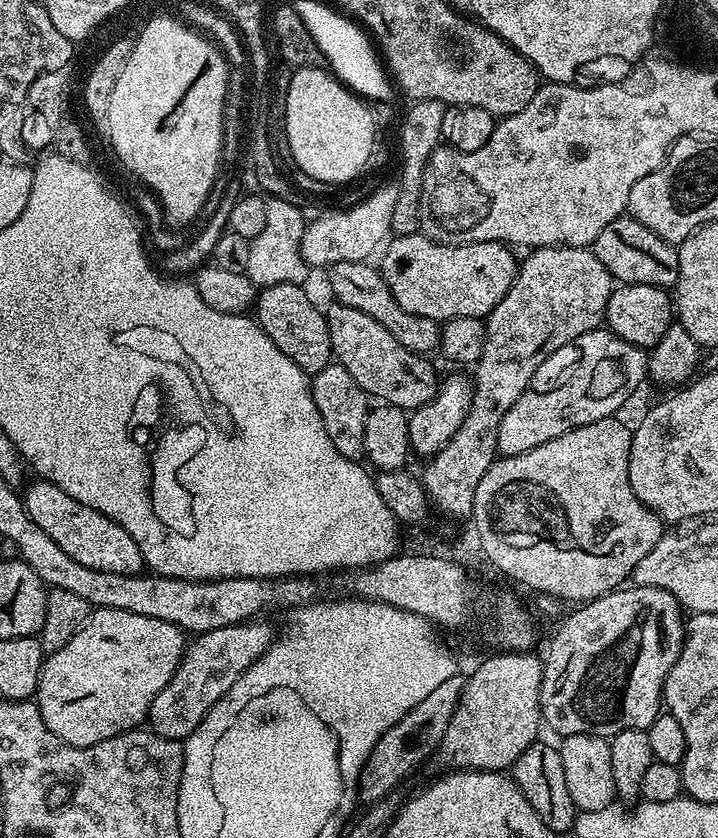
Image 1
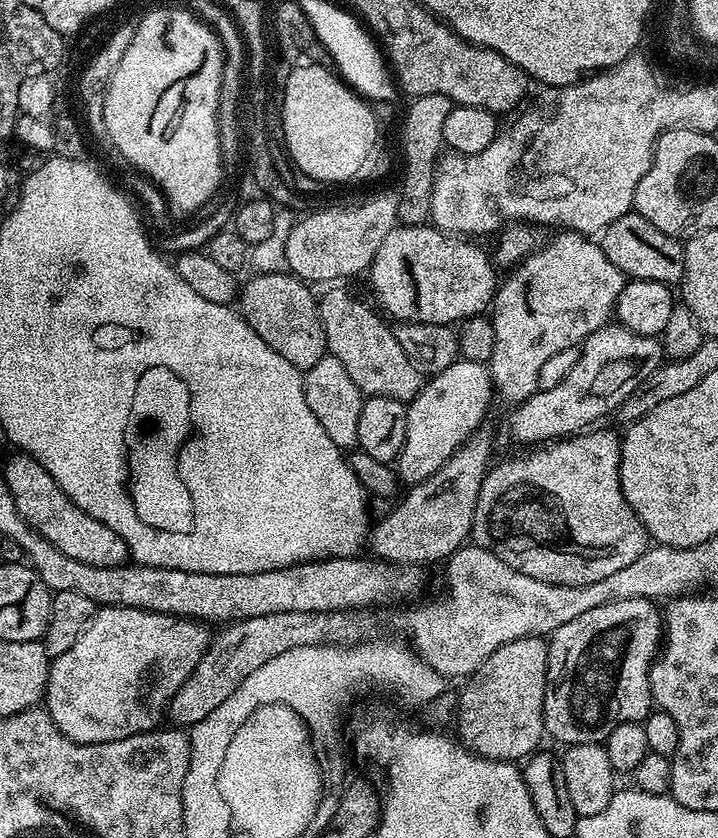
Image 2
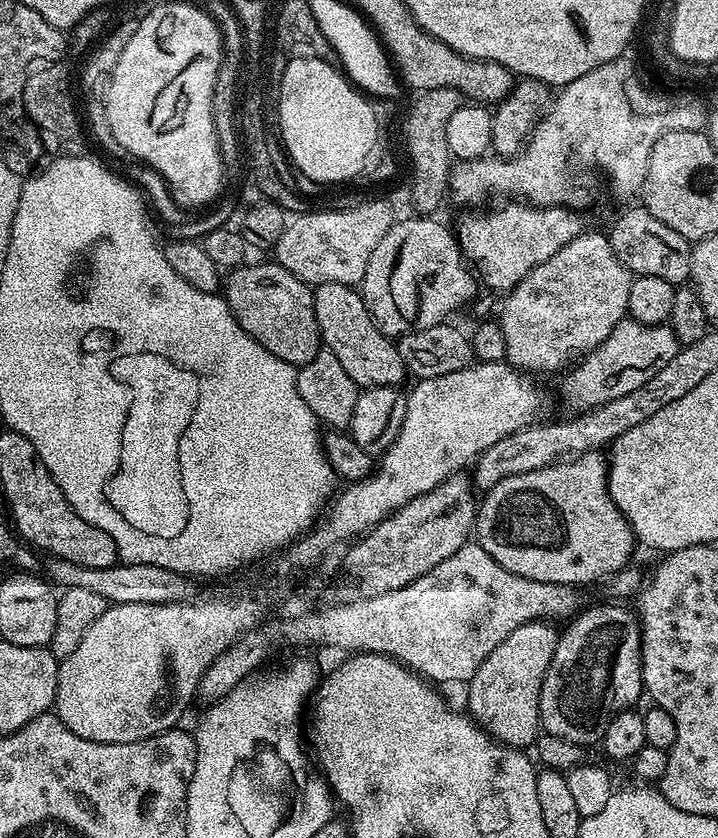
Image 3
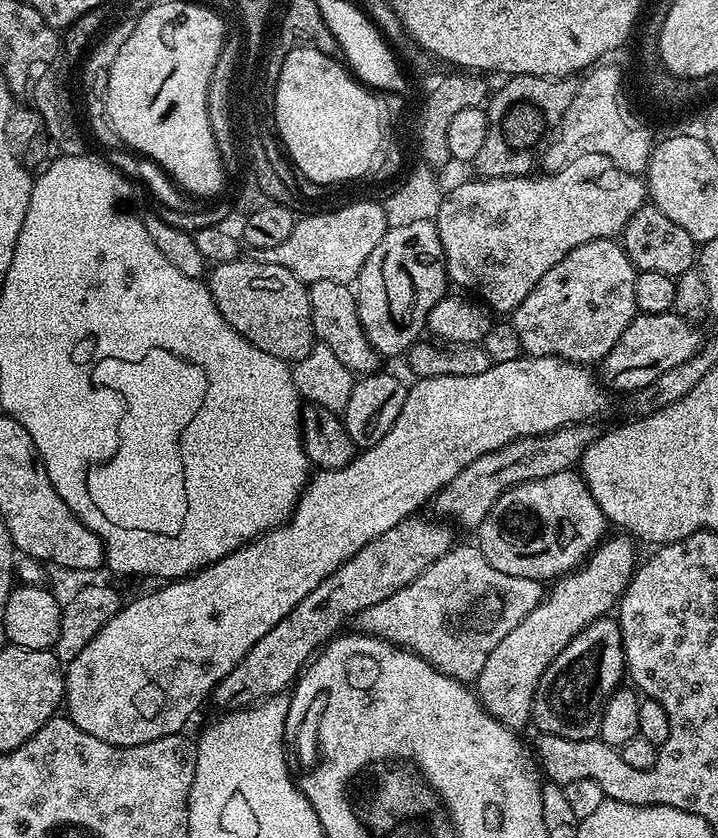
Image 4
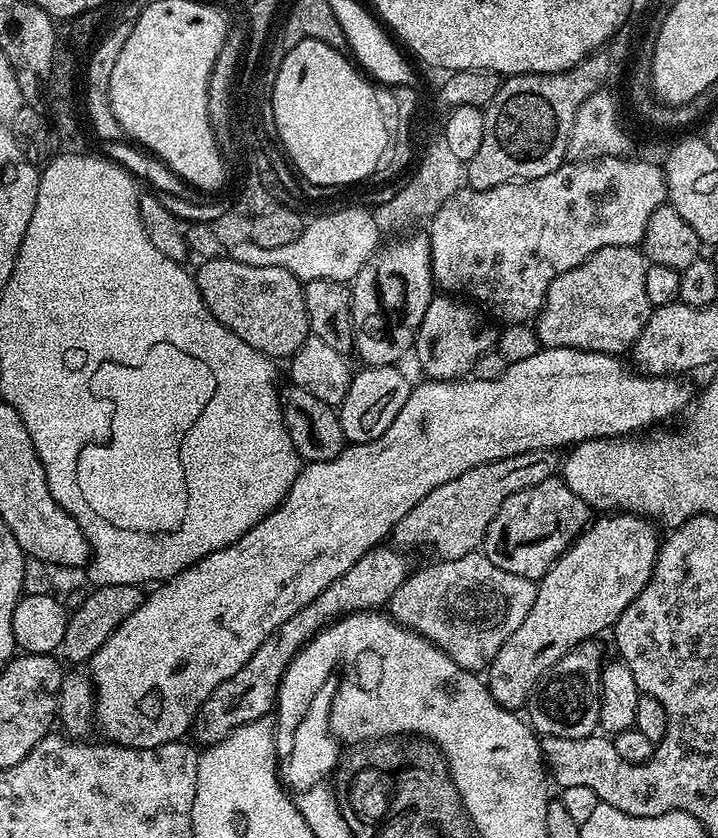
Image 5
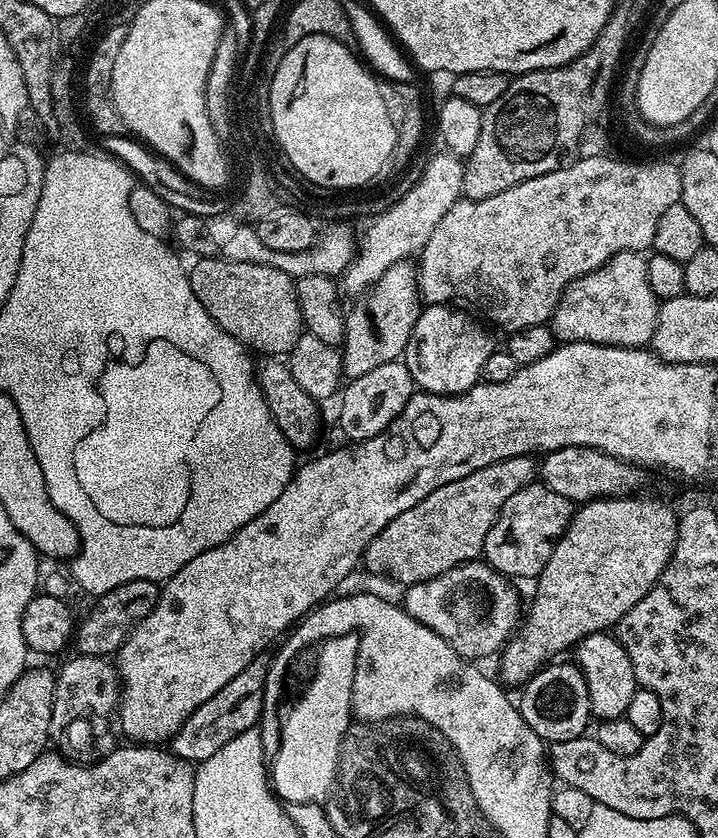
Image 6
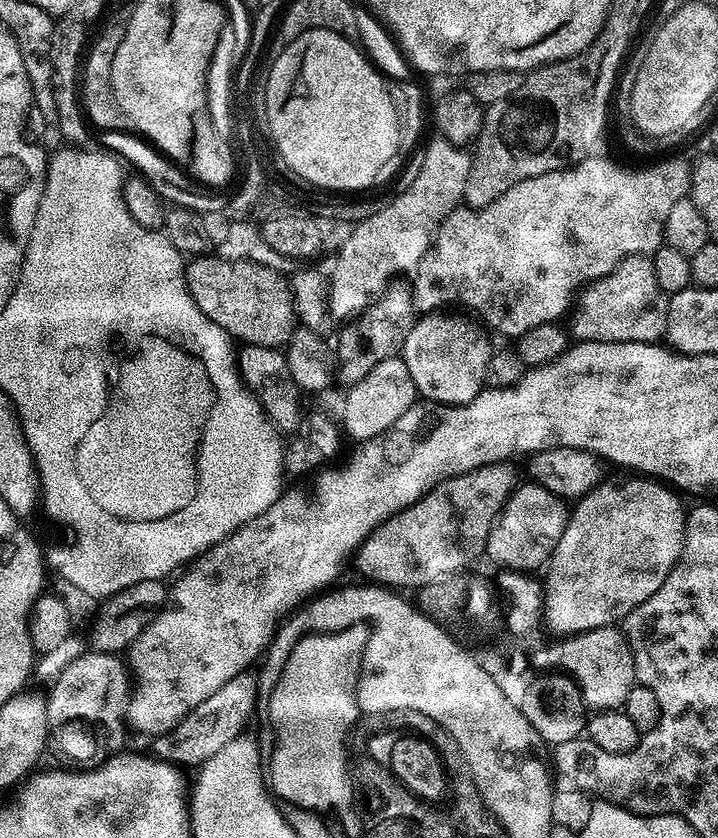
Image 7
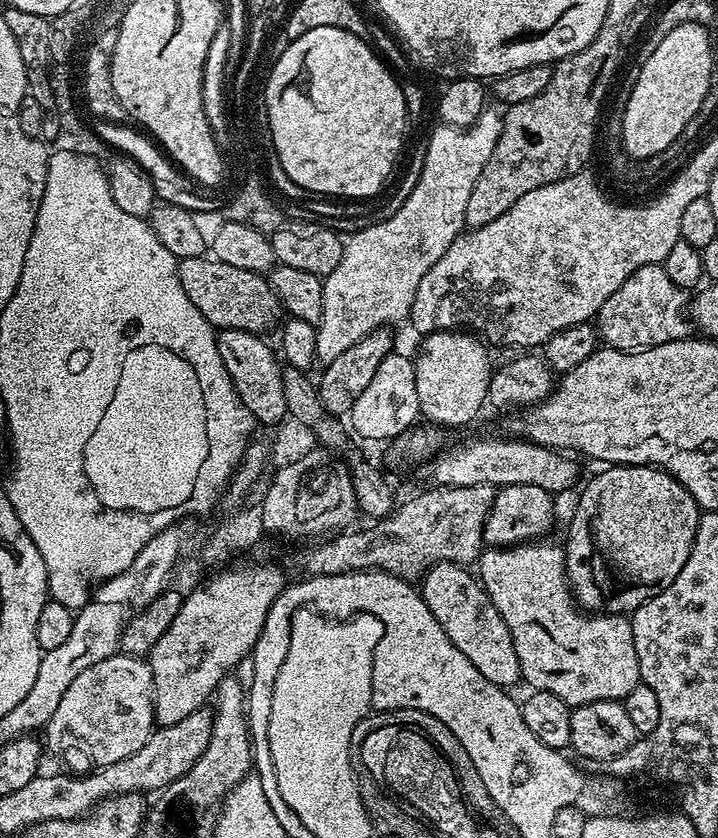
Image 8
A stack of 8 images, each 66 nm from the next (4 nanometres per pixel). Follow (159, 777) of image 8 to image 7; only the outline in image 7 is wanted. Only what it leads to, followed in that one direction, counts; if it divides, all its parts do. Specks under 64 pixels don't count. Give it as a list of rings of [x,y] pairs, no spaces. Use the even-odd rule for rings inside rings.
[[[241,674],[230,678],[230,682],[222,686],[222,690],[214,690],[214,694],[206,698],[206,702],[194,706],[194,710],[190,710],[190,714],[186,714],[186,718],[182,718],[182,722],[174,726],[174,730],[155,737],[151,741],[151,755],[155,759],[179,766],[184,770],[196,767],[199,769],[211,762],[214,754],[222,750],[222,746],[226,746],[245,731],[244,723],[248,719],[250,721],[253,719],[256,711],[257,683],[257,677],[252,674]]]

